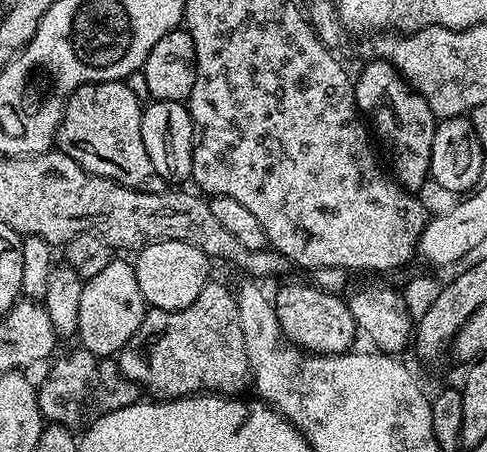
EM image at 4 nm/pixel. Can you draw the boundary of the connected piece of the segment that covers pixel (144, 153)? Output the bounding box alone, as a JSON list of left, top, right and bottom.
[57,80,168,192]

